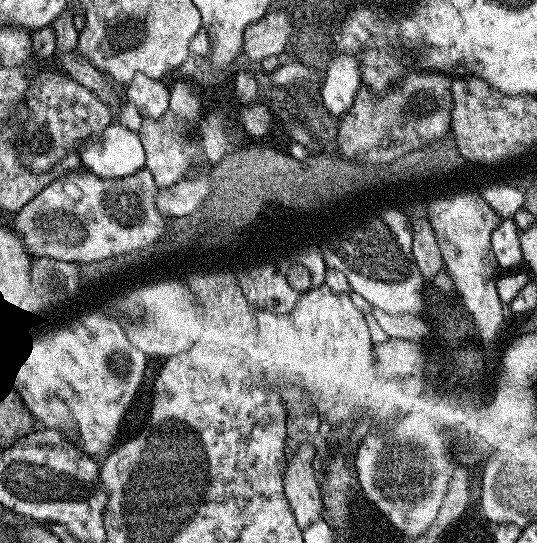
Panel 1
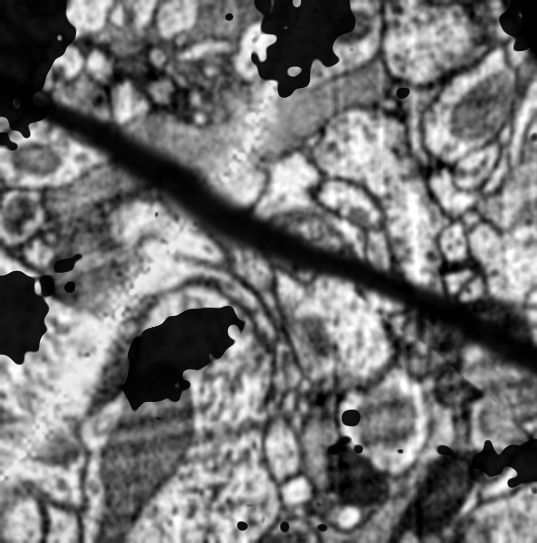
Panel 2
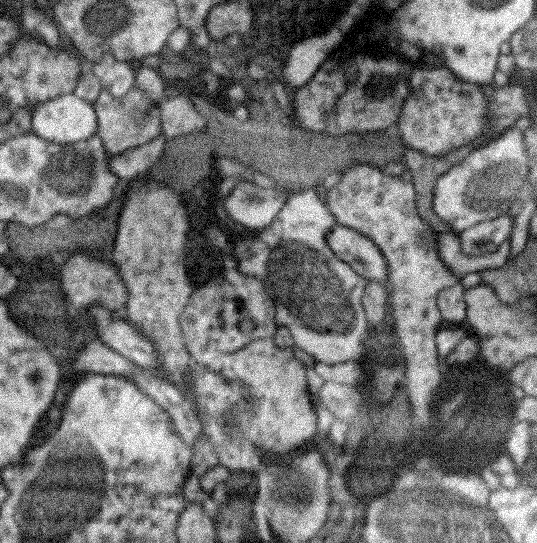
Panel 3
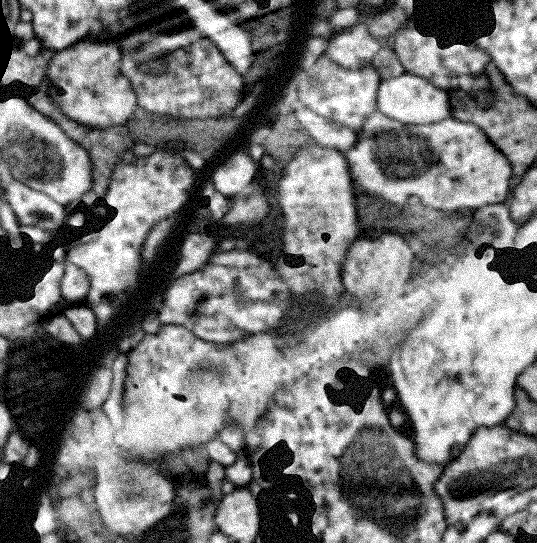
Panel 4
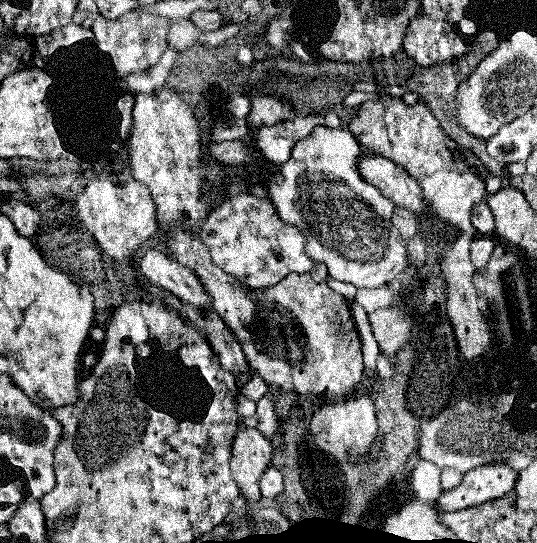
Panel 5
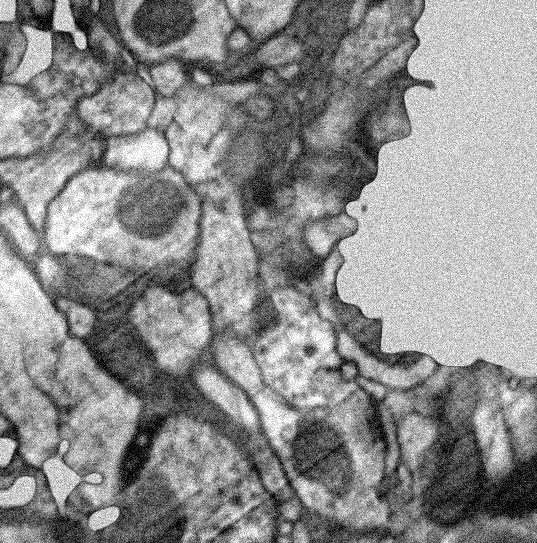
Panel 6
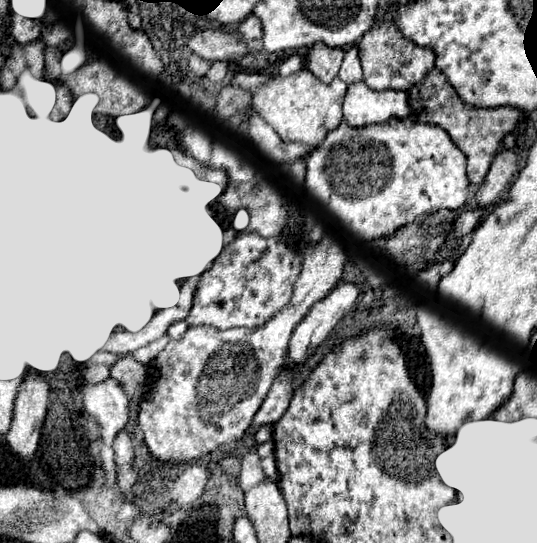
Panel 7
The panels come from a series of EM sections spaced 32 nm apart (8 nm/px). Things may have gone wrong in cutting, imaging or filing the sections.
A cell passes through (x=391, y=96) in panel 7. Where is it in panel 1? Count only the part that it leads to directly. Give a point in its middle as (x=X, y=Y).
(x=123, y=153)

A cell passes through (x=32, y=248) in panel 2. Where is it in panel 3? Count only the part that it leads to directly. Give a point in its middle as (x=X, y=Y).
(x=0, y=278)

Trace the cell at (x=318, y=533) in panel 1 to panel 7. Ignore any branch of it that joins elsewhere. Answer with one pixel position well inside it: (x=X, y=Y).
(x=244, y=536)

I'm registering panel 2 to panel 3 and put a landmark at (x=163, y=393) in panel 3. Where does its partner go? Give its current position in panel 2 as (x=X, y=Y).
(x=243, y=297)

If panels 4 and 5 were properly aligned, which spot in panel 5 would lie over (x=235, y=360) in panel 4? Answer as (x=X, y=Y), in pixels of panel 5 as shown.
(x=250, y=302)

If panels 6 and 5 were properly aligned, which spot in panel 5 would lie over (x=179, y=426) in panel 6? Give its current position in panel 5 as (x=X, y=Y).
(x=134, y=316)

